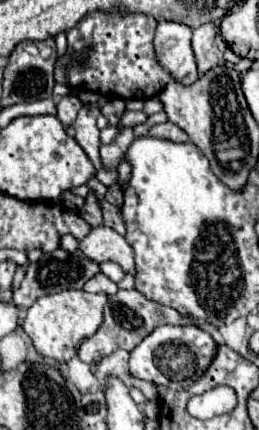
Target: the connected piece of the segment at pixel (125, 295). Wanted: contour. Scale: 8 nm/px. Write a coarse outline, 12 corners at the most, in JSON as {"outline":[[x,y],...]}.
{"outline":[[136,289],[108,297],[104,321],[80,343],[84,363],[132,351],[160,325],[190,325]]}

